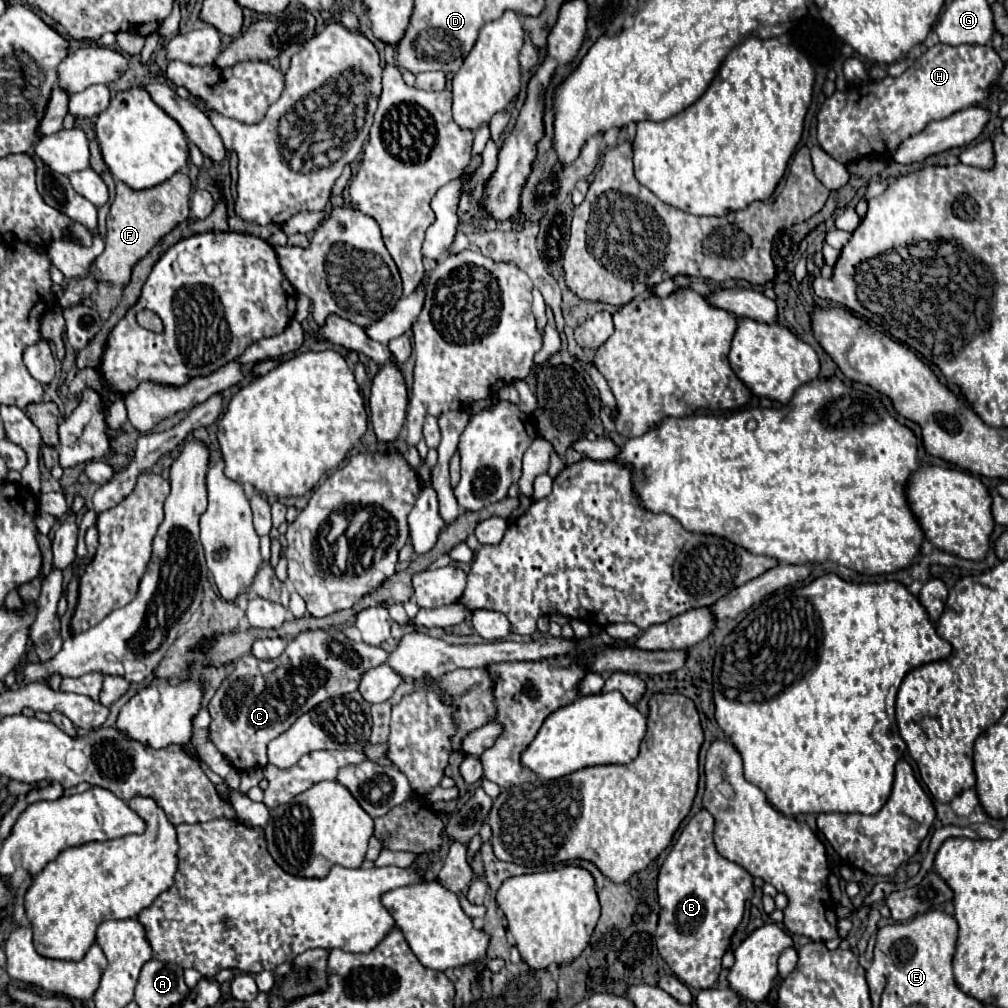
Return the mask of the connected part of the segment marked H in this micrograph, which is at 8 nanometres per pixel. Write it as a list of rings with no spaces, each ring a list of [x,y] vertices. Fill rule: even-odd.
[[[943,45],[927,49],[903,75],[885,77],[877,83],[835,91],[817,113],[817,141],[835,161],[851,163],[861,157],[883,157],[897,149],[899,141],[919,133],[927,123],[945,119],[961,109],[983,101],[983,89],[995,81],[1003,61],[991,45]]]

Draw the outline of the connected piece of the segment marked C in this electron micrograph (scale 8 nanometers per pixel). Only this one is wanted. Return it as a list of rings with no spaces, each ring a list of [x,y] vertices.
[[[305,631],[299,633],[287,649],[271,661],[259,661],[253,655],[237,659],[235,671],[221,683],[209,701],[211,739],[217,749],[239,771],[267,765],[267,743],[291,727],[295,717],[307,713],[325,699],[351,693],[359,687],[363,673],[387,661],[381,647],[363,641],[351,641],[343,633]]]

